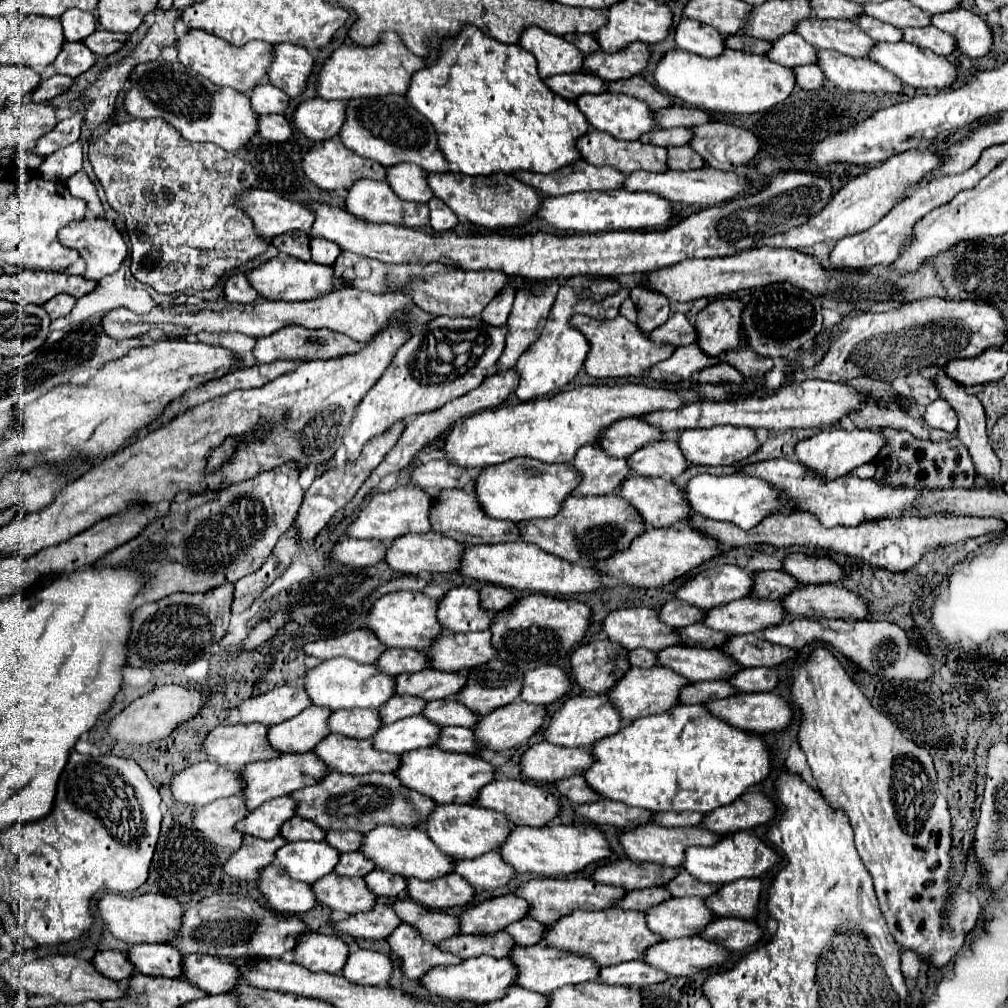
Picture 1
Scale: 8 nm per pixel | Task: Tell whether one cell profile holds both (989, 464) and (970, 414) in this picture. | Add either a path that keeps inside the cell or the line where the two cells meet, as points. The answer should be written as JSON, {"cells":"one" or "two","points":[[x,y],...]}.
{"cells":"one","points":[[974,434]]}

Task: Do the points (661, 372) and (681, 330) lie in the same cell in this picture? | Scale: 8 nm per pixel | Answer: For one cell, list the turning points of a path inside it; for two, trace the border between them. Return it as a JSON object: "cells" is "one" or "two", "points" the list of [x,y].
{"cells":"two","points":[[675,347],[687,346],[696,343]]}

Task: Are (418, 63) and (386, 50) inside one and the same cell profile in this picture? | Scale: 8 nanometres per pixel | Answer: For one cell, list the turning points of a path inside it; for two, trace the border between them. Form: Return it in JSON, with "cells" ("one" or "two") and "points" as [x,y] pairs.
{"cells":"one","points":[[402,52]]}

